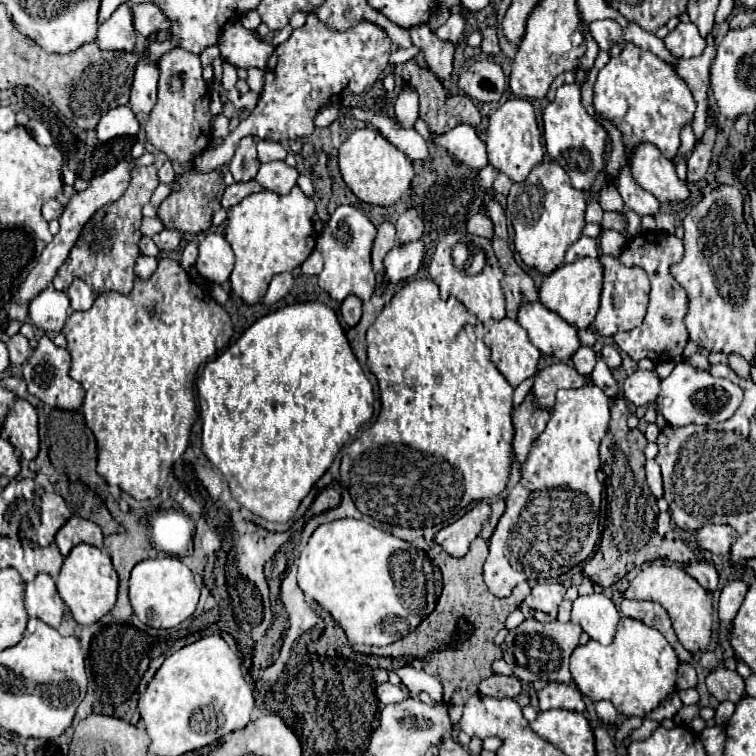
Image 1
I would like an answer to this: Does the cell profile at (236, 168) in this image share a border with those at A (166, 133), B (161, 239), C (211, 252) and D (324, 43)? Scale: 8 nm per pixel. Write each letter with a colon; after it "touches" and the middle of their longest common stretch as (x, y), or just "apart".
A: apart
B: apart
C: apart
D: touches (237, 145)

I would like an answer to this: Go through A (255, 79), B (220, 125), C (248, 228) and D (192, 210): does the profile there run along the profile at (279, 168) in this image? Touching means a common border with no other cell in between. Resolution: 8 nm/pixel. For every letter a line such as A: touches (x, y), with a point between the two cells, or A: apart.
A: apart
B: apart
C: touches (277, 192)
D: apart

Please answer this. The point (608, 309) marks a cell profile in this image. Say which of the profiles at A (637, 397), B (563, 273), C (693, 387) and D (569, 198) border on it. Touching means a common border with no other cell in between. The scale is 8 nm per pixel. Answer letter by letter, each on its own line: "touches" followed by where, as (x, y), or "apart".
A: apart
B: touches (601, 290)
C: apart
D: apart

